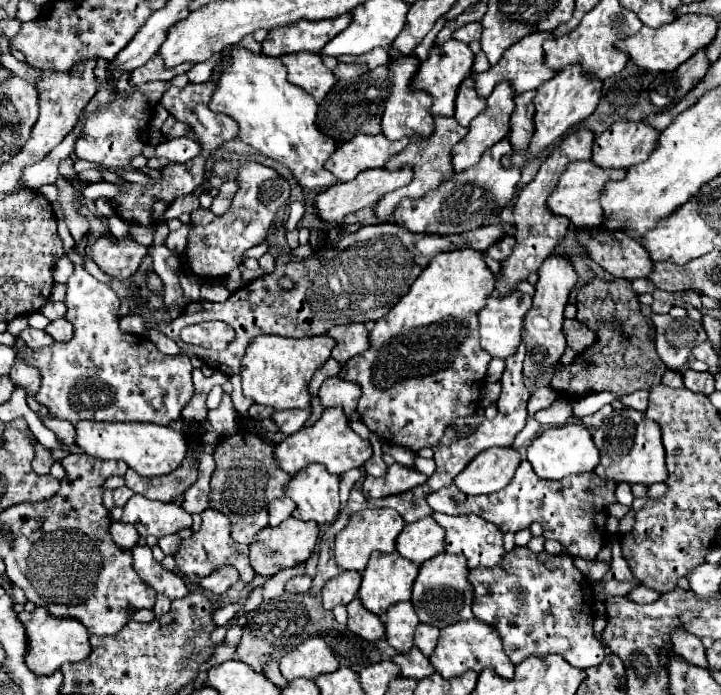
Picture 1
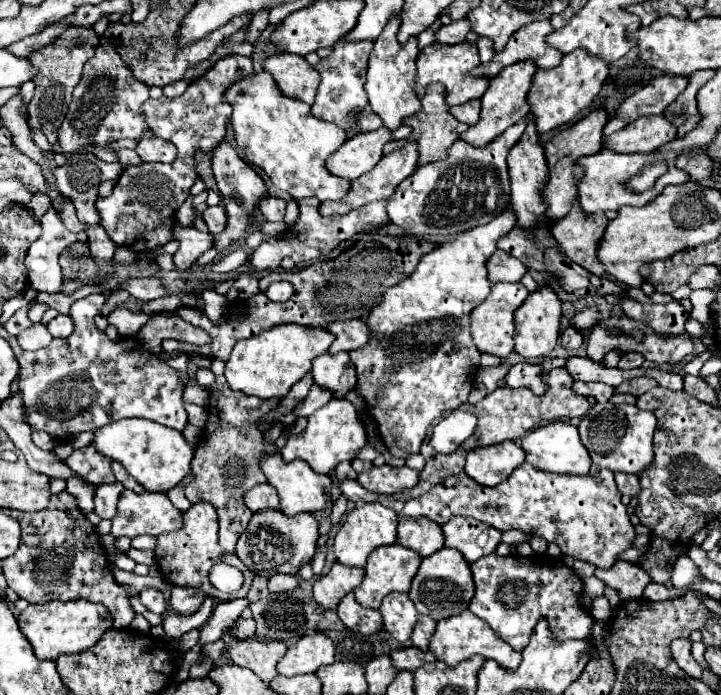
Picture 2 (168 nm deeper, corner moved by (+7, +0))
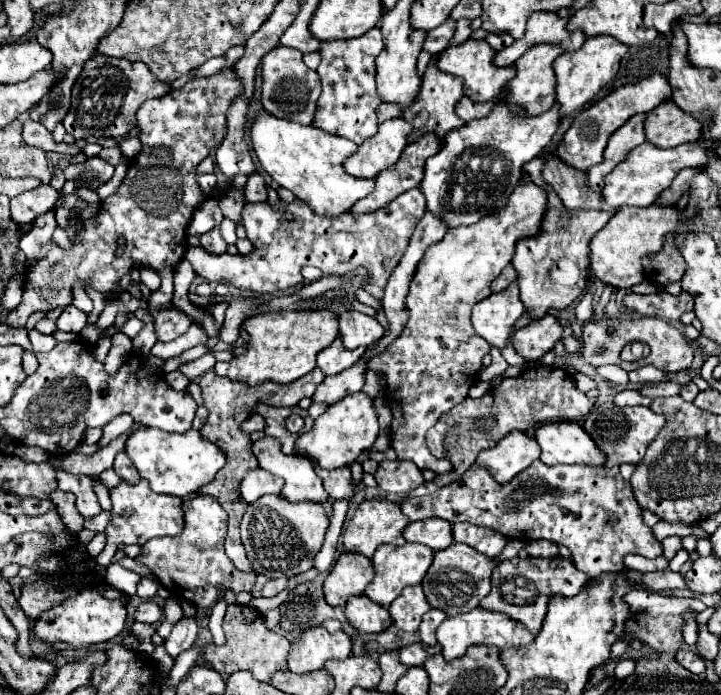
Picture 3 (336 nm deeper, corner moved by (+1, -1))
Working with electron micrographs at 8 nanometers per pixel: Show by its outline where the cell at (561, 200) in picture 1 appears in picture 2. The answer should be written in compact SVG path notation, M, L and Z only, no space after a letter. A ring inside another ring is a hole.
M601 149L599 153L595 155L589 155L589 157L581 157L579 167L583 167L583 179L577 181L577 201L579 201L579 207L583 209L583 213L591 215L591 213L597 213L597 211L617 211L621 209L623 205L635 205L635 207L641 207L645 203L649 203L651 199L655 199L663 187L667 185L679 185L679 183L685 183L687 181L687 173L683 169L677 169L675 167L675 153L635 153L635 155L619 155L619 153L611 153L607 149ZM663 157L667 163L669 163L669 171L655 183L655 187L651 191L645 191L645 193L629 193L623 183L635 175L645 163L651 163L655 159Z

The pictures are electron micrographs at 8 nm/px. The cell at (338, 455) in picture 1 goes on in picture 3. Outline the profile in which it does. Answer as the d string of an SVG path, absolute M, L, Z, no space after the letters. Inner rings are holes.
M357 392L347 396L345 400L331 404L327 412L315 420L313 428L297 438L297 454L315 458L319 466L327 470L351 466L363 450L369 450L373 446L377 436L379 436L379 422L373 398L367 396L365 392Z

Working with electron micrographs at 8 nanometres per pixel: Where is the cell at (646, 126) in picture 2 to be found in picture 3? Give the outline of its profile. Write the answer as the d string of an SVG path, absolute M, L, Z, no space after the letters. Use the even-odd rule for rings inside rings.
M673 100L659 104L653 112L645 116L645 136L647 142L659 148L673 148L685 142L699 142L705 122L685 114Z

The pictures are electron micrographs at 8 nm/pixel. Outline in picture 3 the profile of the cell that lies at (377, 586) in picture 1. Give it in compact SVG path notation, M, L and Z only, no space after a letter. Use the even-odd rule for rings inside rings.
M405 544L405 546L379 546L373 554L373 568L375 568L375 578L373 582L365 588L365 596L369 596L373 602L389 608L389 604L401 594L405 586L415 586L421 584L427 568L433 562L433 550L423 544Z

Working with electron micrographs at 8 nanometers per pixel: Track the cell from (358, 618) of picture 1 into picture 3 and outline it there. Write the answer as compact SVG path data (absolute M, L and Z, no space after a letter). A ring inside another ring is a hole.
M365 594L349 598L345 604L345 614L351 626L359 632L377 634L377 632L387 630L393 624L389 610L383 606L377 606L377 602L373 602Z

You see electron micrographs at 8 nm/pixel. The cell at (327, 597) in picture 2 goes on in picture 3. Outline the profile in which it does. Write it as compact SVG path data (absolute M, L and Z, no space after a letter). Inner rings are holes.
M339 554L333 570L325 578L325 600L329 606L345 606L349 596L361 596L373 580L373 562L361 554Z

